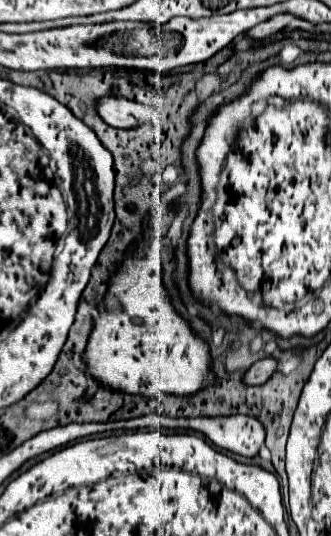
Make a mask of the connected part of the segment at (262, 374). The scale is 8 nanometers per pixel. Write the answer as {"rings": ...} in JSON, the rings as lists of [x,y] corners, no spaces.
{"rings":[[[263,358],[263,360],[255,362],[255,364],[243,374],[243,384],[247,384],[247,386],[265,384],[275,370],[277,370],[277,362],[275,362],[273,358]]]}

